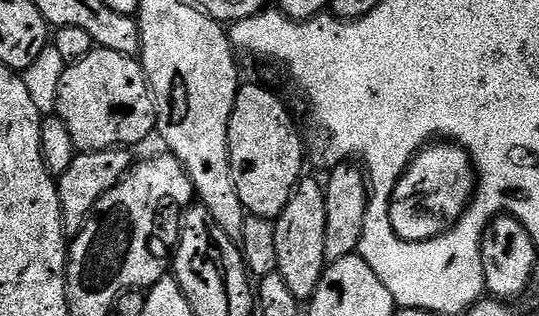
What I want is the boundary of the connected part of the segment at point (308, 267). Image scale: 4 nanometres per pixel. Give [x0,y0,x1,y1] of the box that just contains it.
[274,177,326,300]

